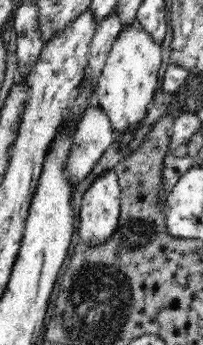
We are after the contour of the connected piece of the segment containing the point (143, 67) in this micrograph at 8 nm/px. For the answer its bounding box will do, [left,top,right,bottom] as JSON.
[96,20,161,135]

